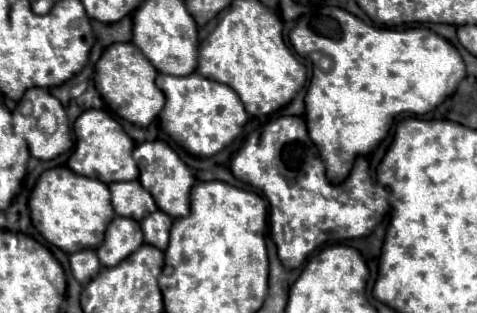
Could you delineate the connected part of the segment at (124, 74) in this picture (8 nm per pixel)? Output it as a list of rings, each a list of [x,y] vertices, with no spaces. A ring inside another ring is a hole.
[[[116,42],[116,44],[108,46],[104,50],[102,58],[98,60],[94,82],[96,82],[96,90],[100,92],[104,102],[120,118],[124,118],[132,124],[138,124],[138,126],[148,126],[164,106],[164,94],[154,84],[156,76],[158,76],[158,72],[150,64],[150,60],[140,52],[138,46],[134,46],[132,42],[124,42],[124,44]]]

